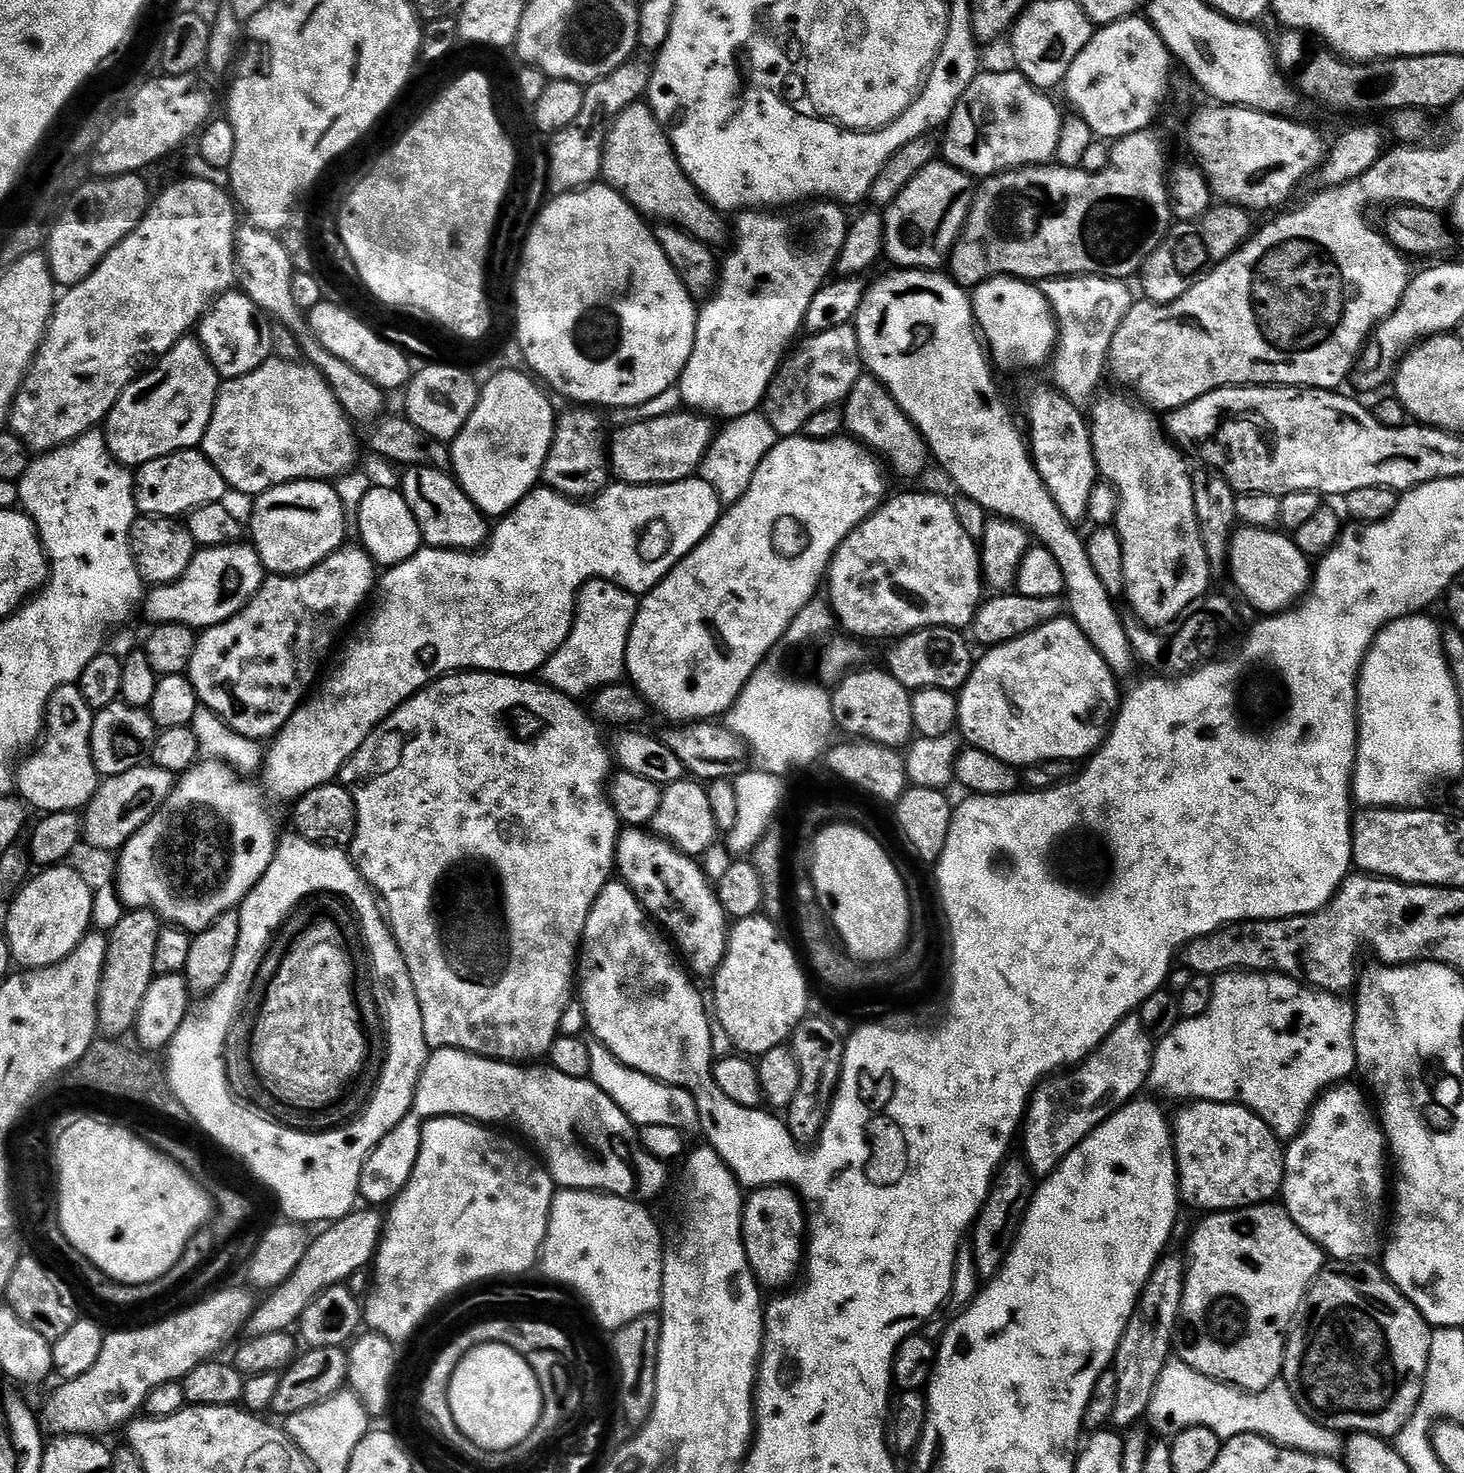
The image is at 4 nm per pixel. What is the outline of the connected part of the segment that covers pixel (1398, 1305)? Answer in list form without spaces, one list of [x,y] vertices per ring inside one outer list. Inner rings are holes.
[[[1361,1262],[1358,1264],[1341,1264],[1329,1267],[1316,1277],[1315,1284],[1308,1289],[1306,1297],[1306,1312],[1308,1308],[1308,1321],[1301,1326],[1300,1332],[1293,1331],[1288,1337],[1288,1346],[1284,1350],[1284,1371],[1282,1379],[1290,1386],[1290,1394],[1298,1402],[1300,1409],[1314,1422],[1318,1422],[1323,1428],[1329,1428],[1337,1434],[1351,1434],[1353,1432],[1365,1432],[1385,1438],[1395,1438],[1400,1431],[1412,1419],[1416,1413],[1417,1406],[1424,1396],[1424,1379],[1428,1373],[1430,1362],[1430,1350],[1432,1349],[1433,1325],[1428,1323],[1415,1306],[1392,1285],[1387,1272],[1376,1262]]]

